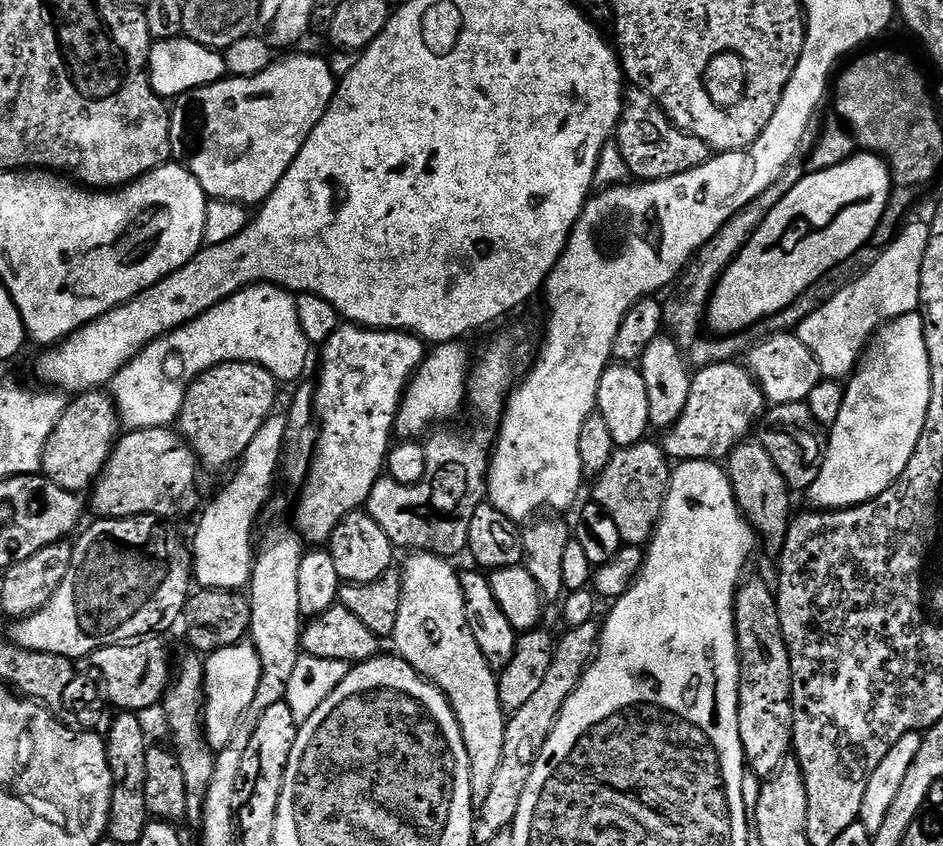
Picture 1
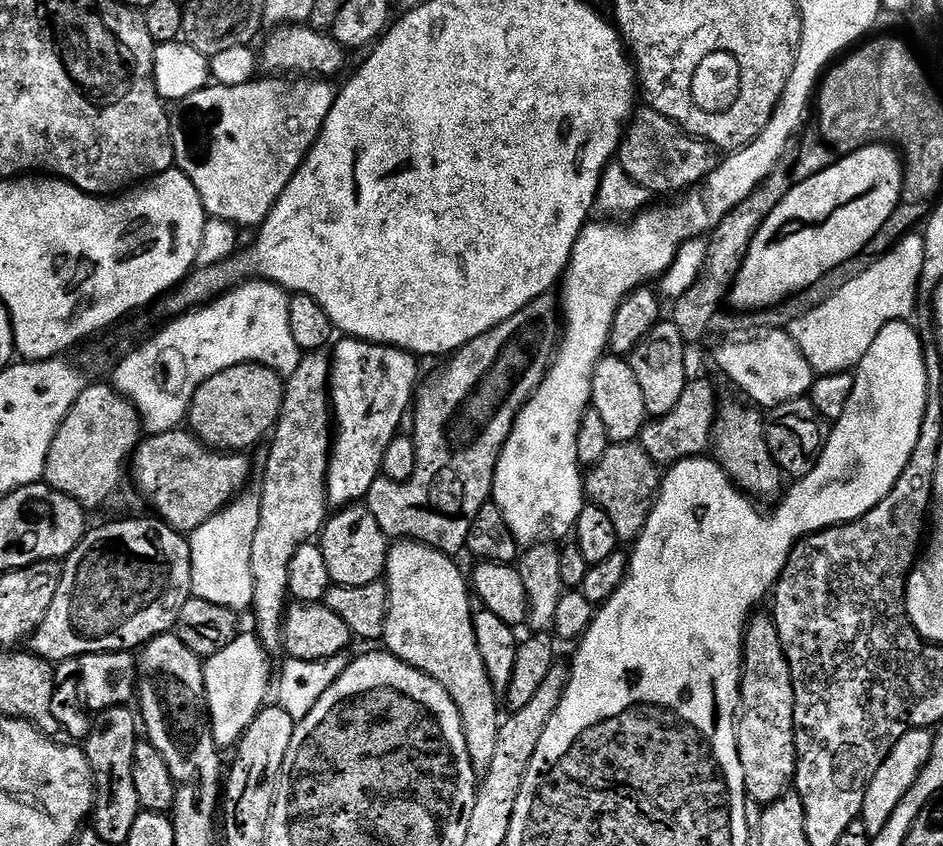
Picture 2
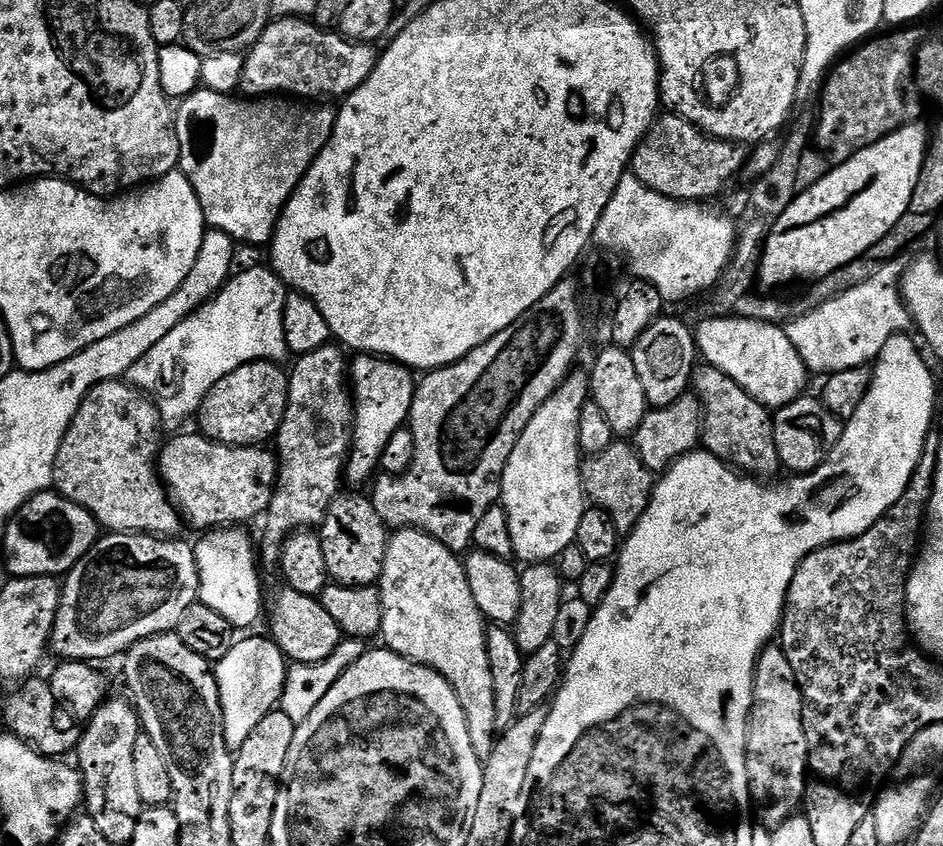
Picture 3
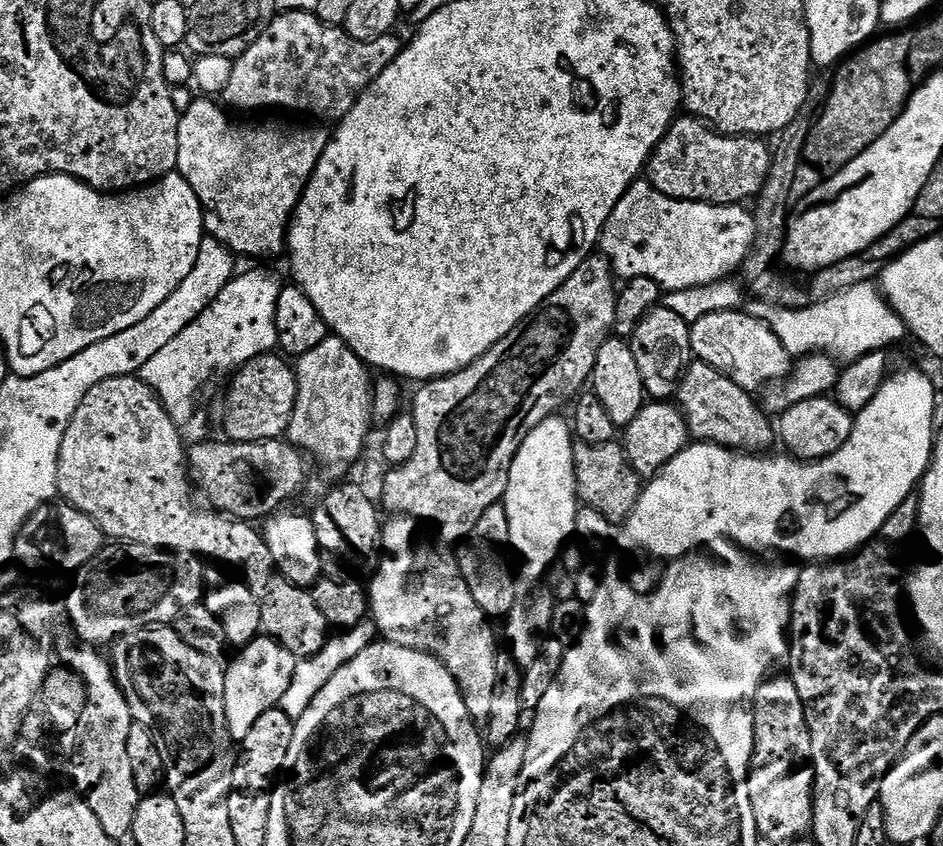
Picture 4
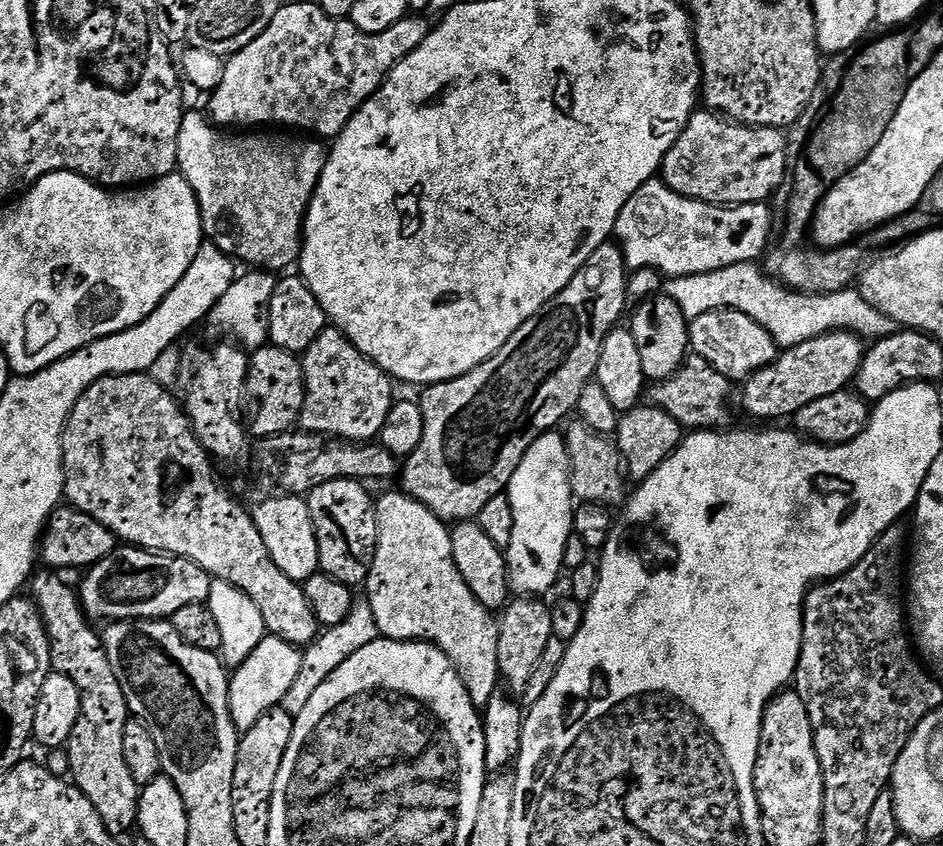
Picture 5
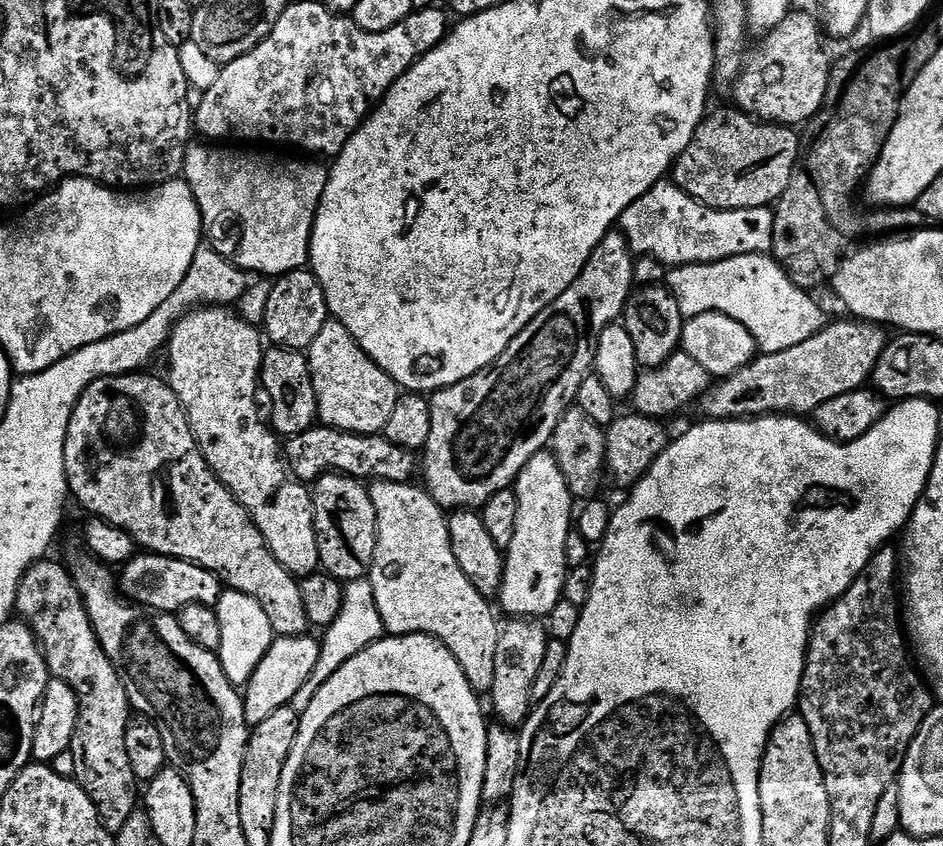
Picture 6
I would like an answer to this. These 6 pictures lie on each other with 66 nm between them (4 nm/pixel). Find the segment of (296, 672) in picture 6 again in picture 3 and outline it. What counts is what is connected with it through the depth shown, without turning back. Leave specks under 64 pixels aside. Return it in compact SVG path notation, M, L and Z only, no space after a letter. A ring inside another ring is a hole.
M267 635L264 636L248 636L245 640L237 639L226 656L215 661L214 664L220 705L222 706L224 737L226 738L226 746L233 754L239 752L242 742L246 742L246 738L250 738L254 726L258 726L258 722L262 722L262 718L266 718L266 714L277 711L284 693L284 683L290 667L289 661L286 659L283 650L276 645L275 640Z

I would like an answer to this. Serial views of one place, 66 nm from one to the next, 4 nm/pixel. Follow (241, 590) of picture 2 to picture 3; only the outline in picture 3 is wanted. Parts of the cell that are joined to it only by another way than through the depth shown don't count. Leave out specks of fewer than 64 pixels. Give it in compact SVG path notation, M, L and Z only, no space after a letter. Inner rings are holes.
M236 526L212 530L201 535L204 537L194 544L200 579L199 603L220 614L236 630L250 627L260 616L261 569L258 556L254 551L254 540L239 531L242 530Z

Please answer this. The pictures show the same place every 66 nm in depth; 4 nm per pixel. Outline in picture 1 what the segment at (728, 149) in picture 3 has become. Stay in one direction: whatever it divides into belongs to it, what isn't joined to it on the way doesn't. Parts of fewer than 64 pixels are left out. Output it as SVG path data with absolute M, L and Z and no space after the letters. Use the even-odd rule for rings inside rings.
M635 86L624 93L624 112L616 126L614 143L620 149L629 173L640 182L682 174L694 166L702 166L710 155L708 143L701 136L677 128L651 95Z

